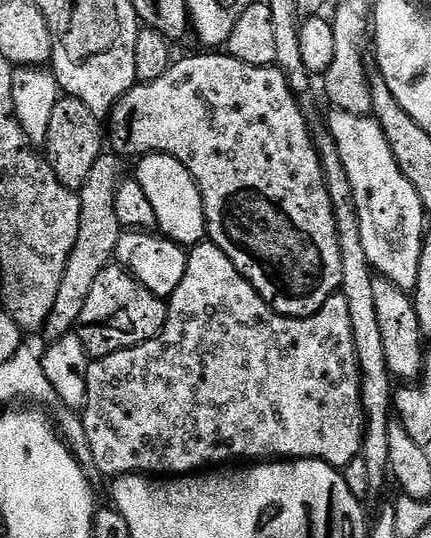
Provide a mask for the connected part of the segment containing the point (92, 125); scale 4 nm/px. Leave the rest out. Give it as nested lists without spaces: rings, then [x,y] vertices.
[[[64,95],[53,109],[53,119],[49,121],[49,134],[45,145],[45,158],[51,163],[53,174],[66,188],[76,190],[83,187],[85,178],[93,171],[93,162],[105,152],[105,124],[85,102]]]

